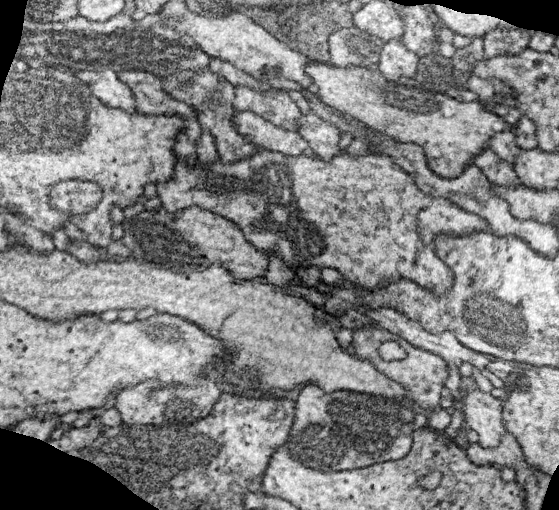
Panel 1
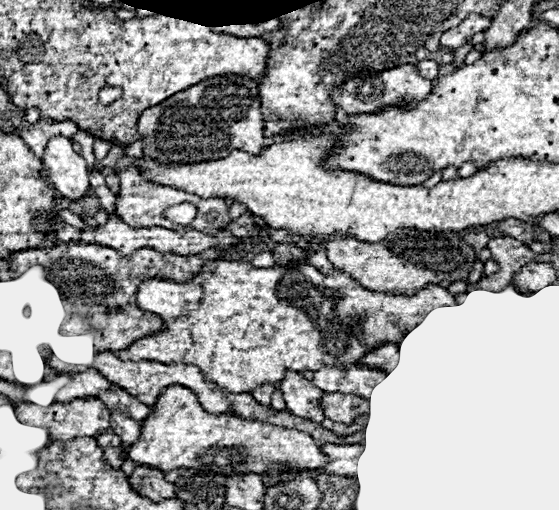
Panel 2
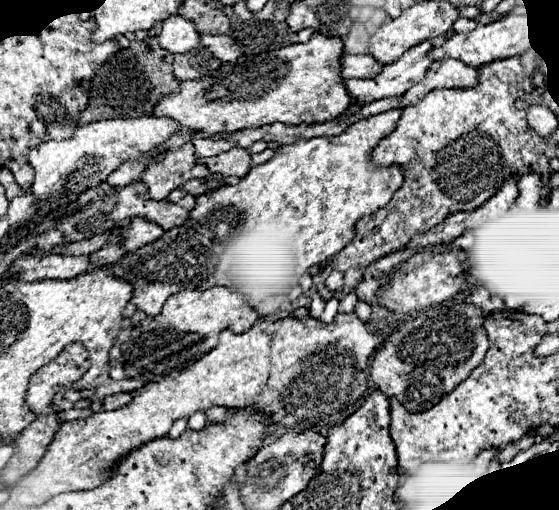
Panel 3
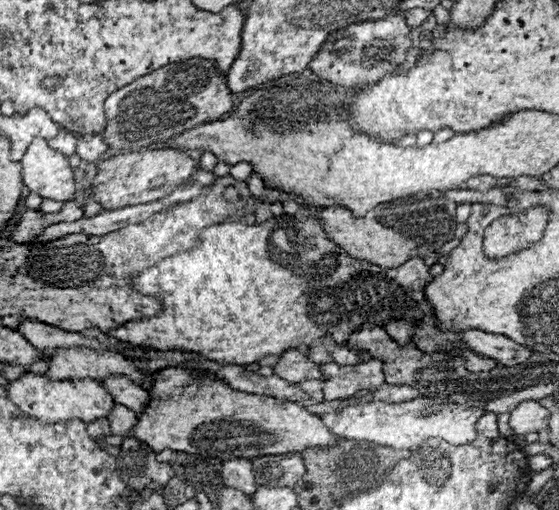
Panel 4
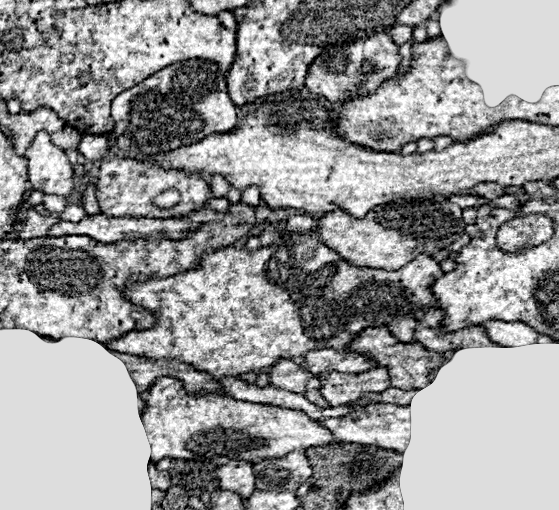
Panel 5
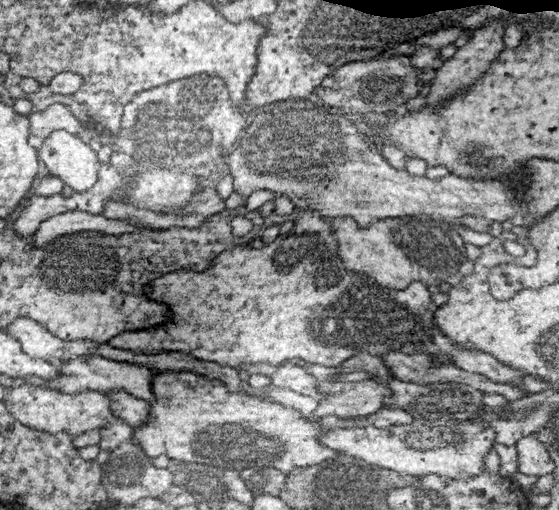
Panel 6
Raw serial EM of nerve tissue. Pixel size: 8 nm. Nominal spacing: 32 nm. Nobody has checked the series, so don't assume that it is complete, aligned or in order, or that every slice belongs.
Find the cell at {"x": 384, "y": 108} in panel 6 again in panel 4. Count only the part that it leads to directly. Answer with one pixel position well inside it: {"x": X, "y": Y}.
{"x": 364, "y": 51}

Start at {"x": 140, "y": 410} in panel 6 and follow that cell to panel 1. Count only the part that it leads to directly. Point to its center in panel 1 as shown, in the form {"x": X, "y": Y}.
{"x": 499, "y": 171}

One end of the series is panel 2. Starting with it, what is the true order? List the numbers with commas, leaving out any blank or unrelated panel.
2, 1, 5, 4, 3, 6

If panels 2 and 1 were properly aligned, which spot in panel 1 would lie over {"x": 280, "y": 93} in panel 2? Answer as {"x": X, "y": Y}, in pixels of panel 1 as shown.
{"x": 266, "y": 434}

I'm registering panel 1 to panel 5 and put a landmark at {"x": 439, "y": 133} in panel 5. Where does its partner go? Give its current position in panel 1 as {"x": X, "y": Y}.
{"x": 110, "y": 323}

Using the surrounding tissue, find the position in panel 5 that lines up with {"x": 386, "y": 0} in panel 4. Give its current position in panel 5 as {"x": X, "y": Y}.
{"x": 376, "y": 18}

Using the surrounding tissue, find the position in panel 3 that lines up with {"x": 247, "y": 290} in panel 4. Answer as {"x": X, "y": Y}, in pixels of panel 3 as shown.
{"x": 307, "y": 205}

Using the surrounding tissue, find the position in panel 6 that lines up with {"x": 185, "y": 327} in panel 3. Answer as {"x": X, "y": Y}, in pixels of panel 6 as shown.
{"x": 395, "y": 253}

